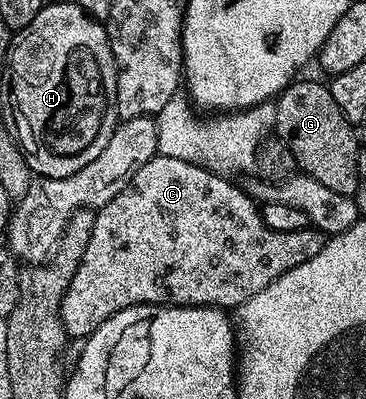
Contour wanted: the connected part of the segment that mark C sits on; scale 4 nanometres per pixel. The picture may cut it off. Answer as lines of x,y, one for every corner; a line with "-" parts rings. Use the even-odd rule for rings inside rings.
162,154
155,155
139,171
135,171
125,186
119,190
118,195
112,197
112,201
108,201
102,207
97,208
94,224
92,225
92,237
88,237
88,249
84,249
84,257
76,269
76,277
72,277
72,285
68,285
68,289
64,293
62,304
60,305
60,317
62,318
62,324
67,336
71,340
85,340
104,321
108,321
108,317
125,311
129,307
169,305
171,307
237,308
244,301
256,297
256,293
260,293
260,289
268,289
268,285
272,285
272,281
276,281
284,273
296,269
296,265
304,265
304,261
312,261
312,257
316,257
316,253
320,253
320,249
324,249
327,236
309,225
304,229
296,229
292,233
276,233
276,229
268,229
268,225
264,225
264,221
262,220
259,204
251,199
243,188
241,191
232,182
234,181
231,181
227,176
217,175
216,172
207,171
205,168
198,167
194,163

